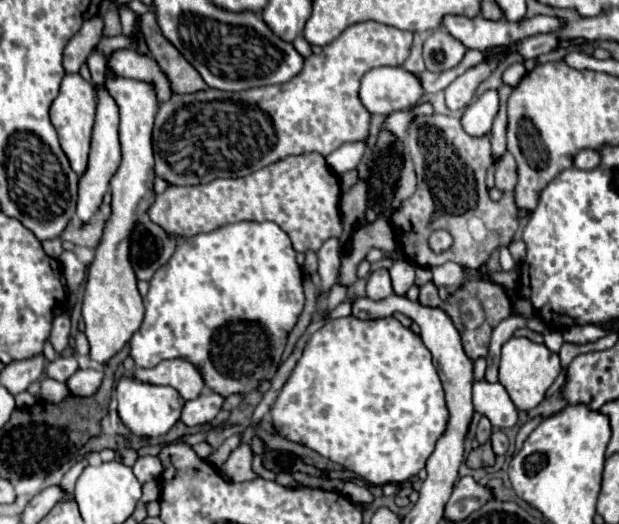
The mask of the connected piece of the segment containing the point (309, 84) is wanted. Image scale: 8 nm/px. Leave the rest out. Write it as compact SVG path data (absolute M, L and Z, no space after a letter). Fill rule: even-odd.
M364 21L350 25L336 41L328 43L322 53L312 53L304 59L304 69L284 85L270 85L260 89L246 89L228 93L218 89L204 89L188 95L172 95L160 103L152 131L152 145L156 157L156 175L172 185L200 185L218 177L244 177L288 155L316 151L330 155L342 143L362 141L368 137L372 115L360 105L360 81L364 73L374 67L402 65L410 53L412 33L384 23Z

